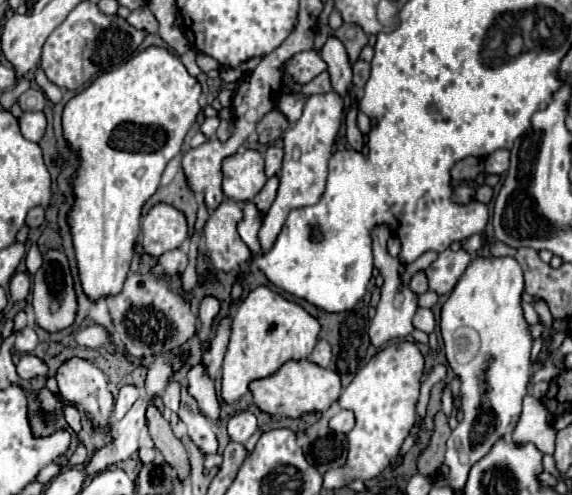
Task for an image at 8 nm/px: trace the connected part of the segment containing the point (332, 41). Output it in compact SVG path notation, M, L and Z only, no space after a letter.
M328 36L326 44L320 52L322 60L328 64L328 74L332 80L332 88L344 96L348 92L348 86L352 82L352 66L348 62L348 54L344 44L336 36Z

